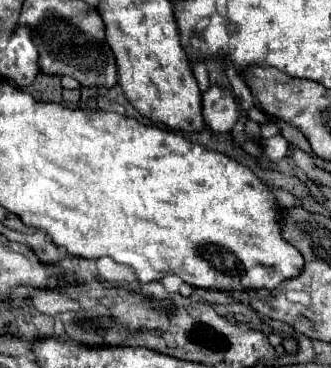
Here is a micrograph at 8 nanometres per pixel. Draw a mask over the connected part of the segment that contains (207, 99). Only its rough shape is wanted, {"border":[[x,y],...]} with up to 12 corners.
{"border":[[229,90],[203,94],[203,122],[213,132],[231,132],[237,102]]}

